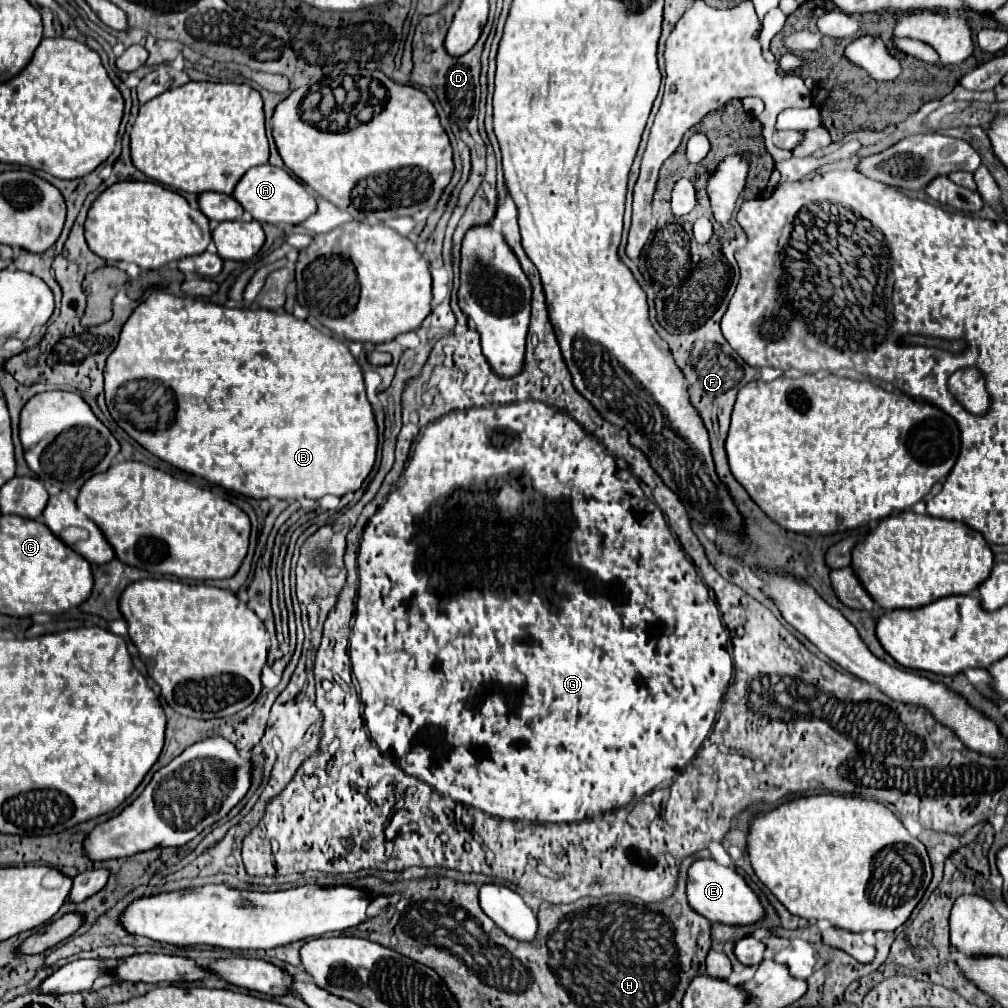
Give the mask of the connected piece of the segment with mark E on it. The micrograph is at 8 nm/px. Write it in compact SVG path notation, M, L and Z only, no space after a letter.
M713 858L695 860L687 870L687 900L701 916L721 924L753 924L763 918L765 910L747 882L731 866L721 866Z

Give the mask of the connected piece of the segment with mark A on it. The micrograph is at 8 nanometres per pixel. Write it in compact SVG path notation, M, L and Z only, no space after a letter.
M271 164L255 166L251 168L235 186L233 198L253 216L257 222L267 222L267 224L301 224L305 222L311 214L317 212L317 202L311 192L307 192L293 176L289 176L285 170L275 168Z

